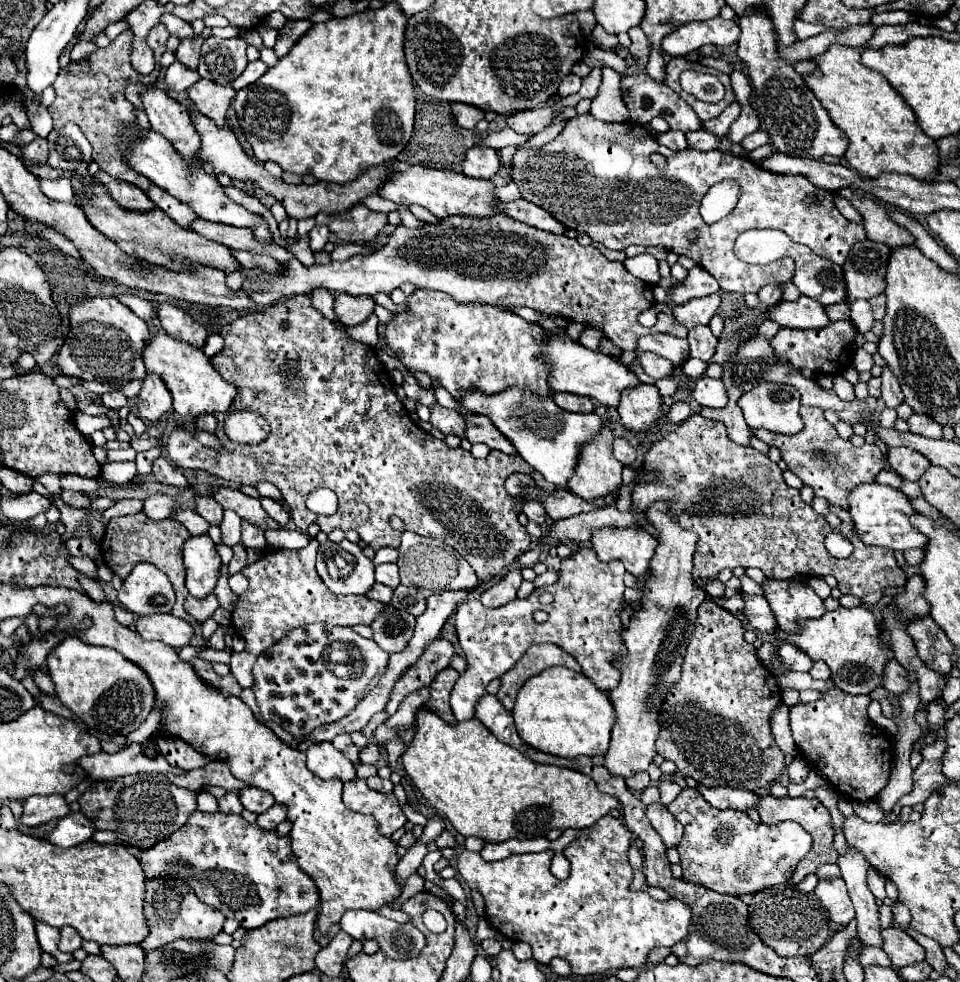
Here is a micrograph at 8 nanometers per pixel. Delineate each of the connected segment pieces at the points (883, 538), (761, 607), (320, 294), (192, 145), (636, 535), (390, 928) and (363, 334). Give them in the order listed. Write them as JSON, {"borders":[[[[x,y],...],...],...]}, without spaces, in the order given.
{"borders":[[[[859,484],[849,494],[849,514],[853,518],[853,530],[857,532],[859,540],[867,546],[881,546],[889,550],[909,550],[909,548],[925,548],[927,536],[921,534],[917,528],[909,524],[909,516],[915,514],[909,498],[891,486],[883,484]]],[[[745,594],[743,614],[745,614],[745,618],[749,620],[749,624],[755,630],[773,634],[775,628],[777,628],[777,620],[775,620],[775,616],[773,616],[773,612],[771,612],[771,608],[769,608],[769,604],[767,604],[767,600],[763,596]]],[[[313,290],[313,292],[311,292],[311,298],[313,298],[313,306],[315,306],[325,318],[329,318],[331,322],[339,324],[337,318],[335,318],[335,314],[333,314],[333,296],[331,296],[331,292],[327,292],[327,290]]],[[[159,88],[147,90],[141,96],[141,100],[149,116],[151,128],[163,134],[183,158],[193,158],[201,164],[201,160],[197,158],[197,150],[201,142],[191,124],[191,116],[187,108]]],[[[601,528],[591,532],[591,544],[599,560],[621,560],[625,570],[633,576],[649,572],[649,560],[655,552],[657,540],[643,528]]],[[[349,910],[343,914],[339,926],[353,940],[375,940],[379,950],[393,960],[409,960],[427,944],[423,932],[413,924],[397,924],[377,912]]],[[[369,316],[363,324],[359,324],[355,328],[345,328],[345,330],[353,340],[359,340],[367,346],[375,346],[377,344],[377,326],[379,326],[377,316]]]]}

